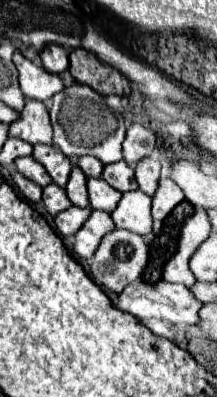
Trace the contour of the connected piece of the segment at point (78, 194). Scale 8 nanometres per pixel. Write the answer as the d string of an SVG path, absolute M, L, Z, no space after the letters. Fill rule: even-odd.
M78 166L72 168L72 174L70 174L70 180L66 184L66 194L70 198L70 202L74 206L84 206L88 208L90 202L88 202L88 192L86 192L86 176L82 174L82 170L78 170Z

